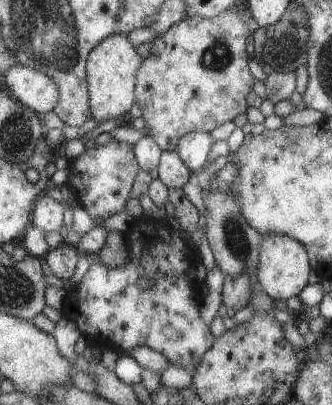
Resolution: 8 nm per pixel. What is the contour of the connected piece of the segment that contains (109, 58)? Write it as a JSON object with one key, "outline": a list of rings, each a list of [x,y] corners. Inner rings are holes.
{"outline":[[[113,33],[105,37],[93,48],[87,58],[88,107],[90,118],[98,124],[110,118],[117,118],[129,110],[133,104],[133,84],[136,84],[136,74],[142,60],[139,60],[135,48],[129,44],[122,34]]]}

